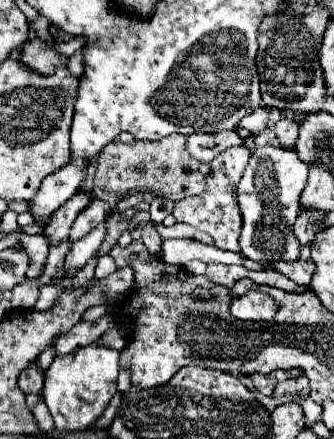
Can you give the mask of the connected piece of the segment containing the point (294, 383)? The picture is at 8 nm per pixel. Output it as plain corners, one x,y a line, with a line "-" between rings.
297,376
297,378
289,378
285,382
279,382
275,386
275,396
283,396
283,394
307,394
309,392
309,380
307,376

